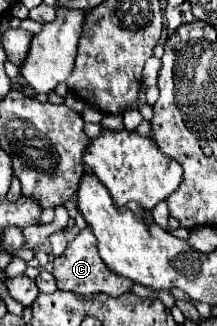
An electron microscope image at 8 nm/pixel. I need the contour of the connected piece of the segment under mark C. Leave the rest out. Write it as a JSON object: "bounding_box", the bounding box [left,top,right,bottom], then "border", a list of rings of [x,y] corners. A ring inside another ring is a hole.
{"bounding_box":[53,227,133,297],"border":[[[89,227],[81,229],[81,233],[65,249],[63,257],[57,257],[53,265],[55,265],[55,277],[59,281],[63,281],[63,283],[57,283],[57,287],[63,289],[63,291],[73,291],[81,297],[93,297],[95,293],[107,293],[107,295],[119,297],[119,295],[127,293],[133,285],[133,283],[129,283],[129,279],[123,279],[123,277],[119,277],[119,275],[115,275],[113,271],[107,269],[107,265],[103,263],[103,259],[97,253],[95,235]]]}

